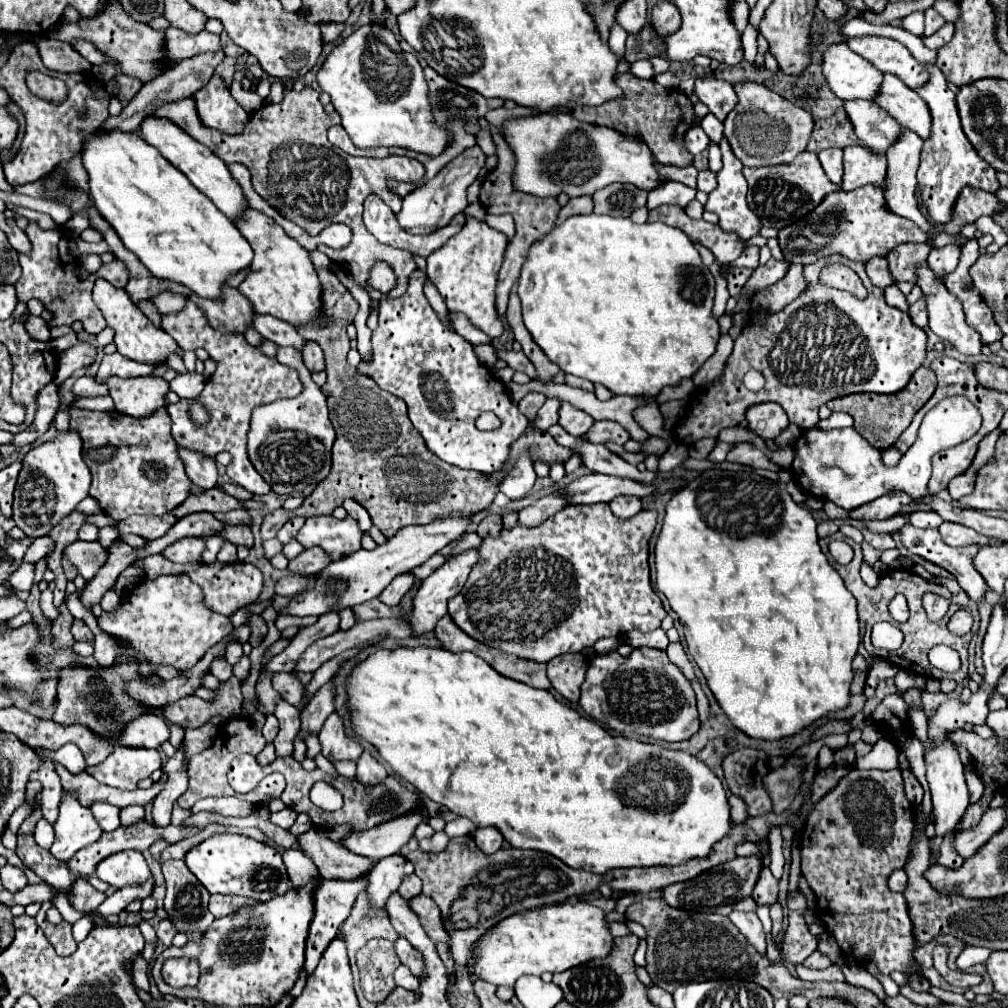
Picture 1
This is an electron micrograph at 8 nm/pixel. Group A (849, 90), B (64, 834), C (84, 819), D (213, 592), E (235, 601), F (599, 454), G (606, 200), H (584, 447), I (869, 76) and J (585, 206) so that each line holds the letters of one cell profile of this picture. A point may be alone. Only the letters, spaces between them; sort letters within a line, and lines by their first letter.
A I
B C
D E
F H
G
J

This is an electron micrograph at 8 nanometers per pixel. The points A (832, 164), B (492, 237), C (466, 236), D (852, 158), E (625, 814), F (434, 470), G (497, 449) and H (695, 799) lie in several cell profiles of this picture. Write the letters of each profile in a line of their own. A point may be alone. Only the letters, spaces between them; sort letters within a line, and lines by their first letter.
A
B C
D
E H
F
G

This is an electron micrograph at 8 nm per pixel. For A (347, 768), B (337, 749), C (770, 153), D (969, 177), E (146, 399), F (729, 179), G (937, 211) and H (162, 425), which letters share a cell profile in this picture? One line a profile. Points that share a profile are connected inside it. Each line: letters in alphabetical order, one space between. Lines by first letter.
A
B
C
D G
E
F
H

